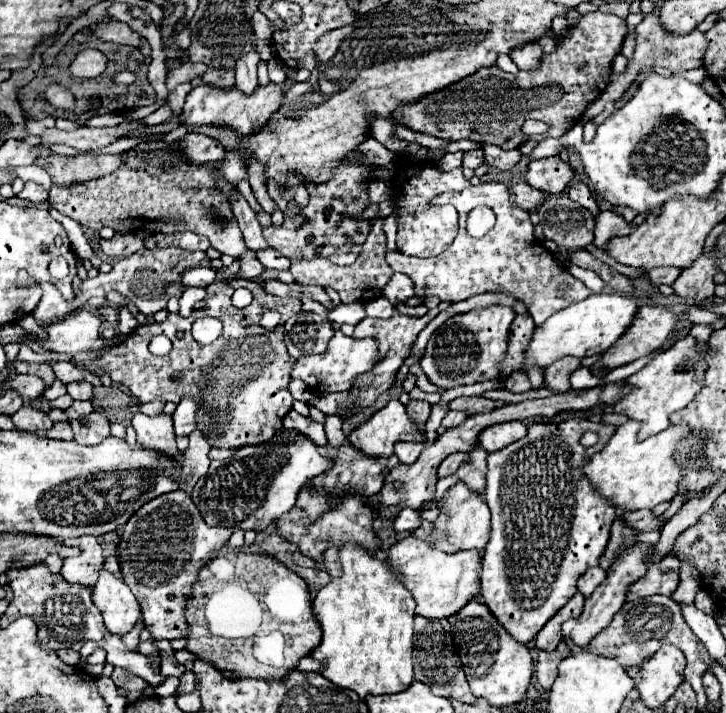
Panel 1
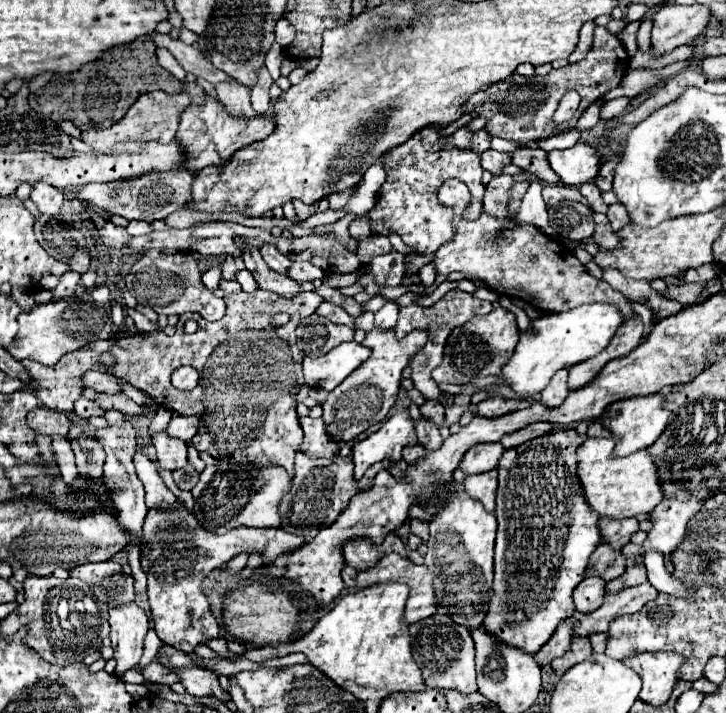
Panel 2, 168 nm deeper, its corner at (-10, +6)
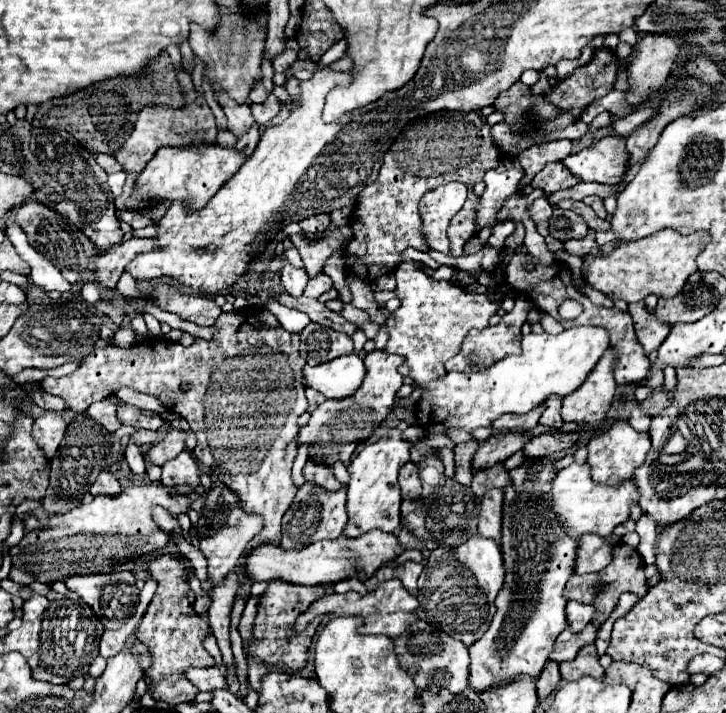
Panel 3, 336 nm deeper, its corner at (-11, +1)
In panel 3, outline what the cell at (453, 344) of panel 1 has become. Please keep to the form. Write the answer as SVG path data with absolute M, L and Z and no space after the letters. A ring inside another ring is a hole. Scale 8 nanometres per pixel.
M517 299L515 307L511 313L503 315L503 319L499 321L499 325L489 325L481 331L471 329L465 337L465 341L461 343L461 351L449 359L445 363L447 371L463 371L463 373L471 373L471 371L483 371L491 365L495 365L497 361L501 361L507 355L519 355L521 353L521 325L527 319L527 313L533 305L527 299Z

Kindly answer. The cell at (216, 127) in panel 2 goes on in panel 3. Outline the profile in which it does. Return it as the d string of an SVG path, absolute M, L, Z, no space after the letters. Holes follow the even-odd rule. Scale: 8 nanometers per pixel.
M203 139L185 147L161 147L155 159L151 159L139 173L135 193L127 201L127 207L141 209L149 207L153 201L183 201L191 209L205 207L205 203L241 169L245 161L247 155L237 147L221 147L219 143L207 143Z

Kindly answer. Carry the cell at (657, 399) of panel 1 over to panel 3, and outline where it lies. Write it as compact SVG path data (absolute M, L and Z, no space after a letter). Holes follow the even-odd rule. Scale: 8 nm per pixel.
M619 419L615 423L607 425L605 431L595 433L595 437L589 441L587 449L589 449L587 461L591 463L591 477L597 483L619 483L623 479L631 479L635 467L639 467L645 461L645 457L651 449L651 435L649 435L649 431L639 433L637 429L631 427L629 421Z

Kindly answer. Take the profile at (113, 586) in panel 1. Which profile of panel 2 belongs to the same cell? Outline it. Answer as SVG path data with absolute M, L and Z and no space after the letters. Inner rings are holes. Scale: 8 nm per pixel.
M138 604L110 610L110 642L114 648L116 670L114 676L122 678L124 672L138 666L142 656L142 640L150 628L146 612Z

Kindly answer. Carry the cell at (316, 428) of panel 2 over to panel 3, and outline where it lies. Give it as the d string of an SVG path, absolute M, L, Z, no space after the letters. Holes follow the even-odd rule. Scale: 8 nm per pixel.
M307 459L303 475L307 481L319 483L321 487L327 487L327 491L335 491L341 487L341 483L333 475L333 467L325 463L315 463L315 459Z

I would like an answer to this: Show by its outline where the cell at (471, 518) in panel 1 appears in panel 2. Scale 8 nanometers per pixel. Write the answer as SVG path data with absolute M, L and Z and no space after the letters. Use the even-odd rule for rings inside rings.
M458 487L450 492L446 510L430 522L428 554L424 564L430 572L436 574L434 594L436 594L436 612L448 614L452 618L462 618L462 626L476 630L488 610L492 598L492 580L494 580L494 538L496 538L496 516L486 512L480 502L472 500Z

